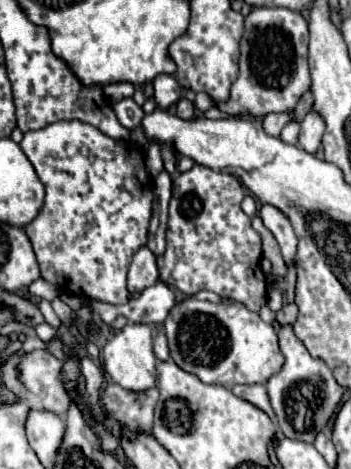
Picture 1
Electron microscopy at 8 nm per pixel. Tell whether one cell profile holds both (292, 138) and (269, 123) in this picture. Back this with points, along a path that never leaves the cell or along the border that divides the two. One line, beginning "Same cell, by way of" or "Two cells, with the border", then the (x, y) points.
Two cells, with the border (279, 137), (282, 128), (284, 128), (284, 126), (288, 124), (288, 122), (291, 122), (294, 119)

